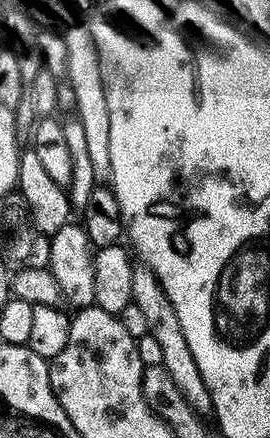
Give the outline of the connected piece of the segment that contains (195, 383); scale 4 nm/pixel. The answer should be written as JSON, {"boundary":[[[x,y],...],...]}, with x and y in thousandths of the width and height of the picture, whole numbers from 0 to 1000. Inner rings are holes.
{"boundary":[[[507,598],[493,605],[485,680],[493,694],[515,699],[522,712],[544,724],[544,753],[559,763],[559,772],[589,779],[589,792],[604,806],[596,831],[619,845],[619,854],[633,854],[648,881],[663,884],[696,922],[733,941],[733,947],[770,947],[789,932],[778,893],[752,872],[752,854],[737,854],[737,833],[722,829],[722,808],[707,808],[707,790],[693,790],[678,744],[663,744],[663,717],[648,717],[648,699],[633,689],[633,680],[619,680],[619,662],[604,662],[589,635],[533,598]]]}

